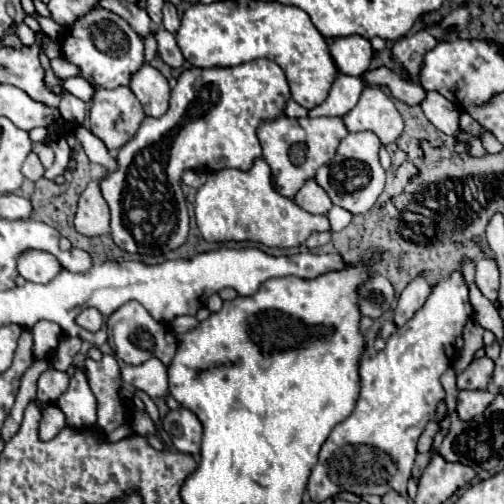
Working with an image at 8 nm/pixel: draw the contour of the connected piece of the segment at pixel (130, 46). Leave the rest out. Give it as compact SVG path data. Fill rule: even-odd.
M94 7L88 15L78 19L66 33L64 33L64 57L78 65L82 77L92 87L106 87L114 89L120 85L128 85L130 77L144 65L144 43L142 39L130 29L130 25L118 17L116 13Z

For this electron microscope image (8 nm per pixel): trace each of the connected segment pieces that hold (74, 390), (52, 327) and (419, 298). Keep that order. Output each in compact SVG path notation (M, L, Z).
M76 371L70 387L58 397L56 405L66 415L66 425L74 429L96 425L96 397L90 391L84 371Z
M38 321L32 329L34 335L34 357L44 359L54 353L60 339L60 327L52 321Z
M416 277L400 295L398 299L398 307L394 309L394 325L400 329L426 301L426 297L430 295L430 285L426 283L424 277Z

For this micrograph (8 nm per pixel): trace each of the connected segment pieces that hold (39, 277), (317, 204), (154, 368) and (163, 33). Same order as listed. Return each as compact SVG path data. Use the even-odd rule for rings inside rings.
M26 251L18 259L18 273L32 283L48 283L56 273L60 273L62 265L52 257L50 253L44 251Z
M314 179L304 183L304 187L294 197L294 201L296 201L296 205L300 205L304 211L308 211L312 215L328 215L328 211L332 209L330 197L324 193L322 187L316 185Z
M150 359L138 367L126 365L122 371L122 381L128 385L134 385L134 389L144 391L150 399L164 397L168 391L168 377L166 367L158 359Z
M162 27L156 29L154 35L156 35L156 41L158 41L158 53L160 53L162 61L172 69L182 69L184 57L180 53L180 47L176 45L176 37Z

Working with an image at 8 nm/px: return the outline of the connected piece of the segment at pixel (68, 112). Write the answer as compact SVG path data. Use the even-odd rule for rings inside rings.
M64 93L58 109L60 109L60 115L62 115L66 121L70 121L70 123L80 123L80 125L82 125L84 117L86 117L88 103L82 101L82 99L78 99L78 97L74 97L74 95L70 95L70 93Z

